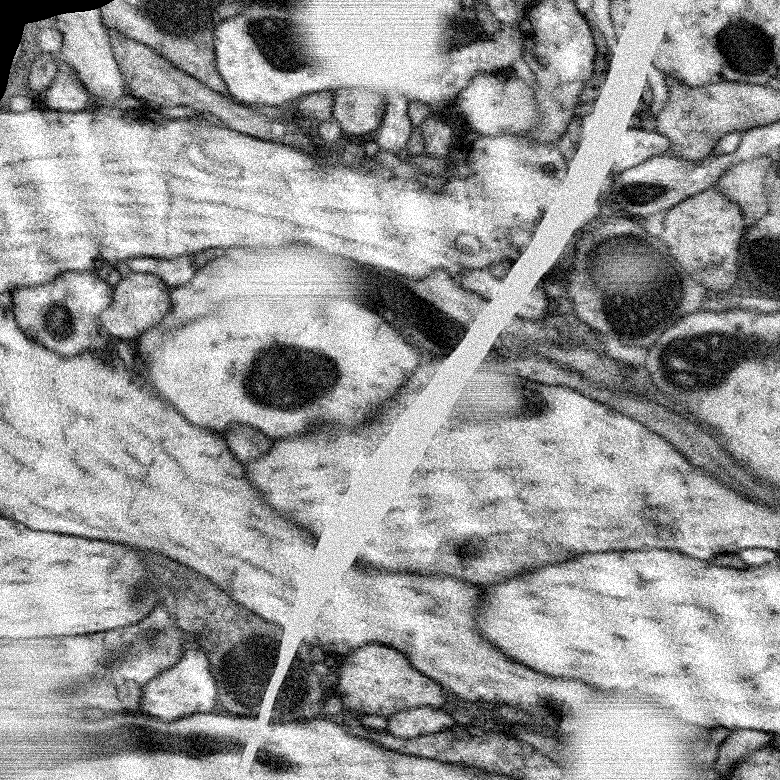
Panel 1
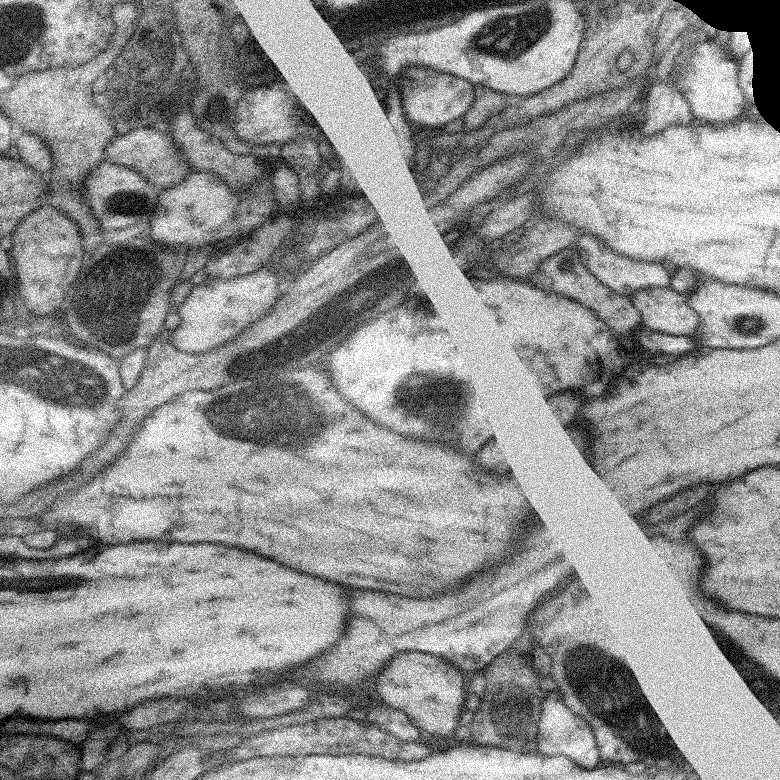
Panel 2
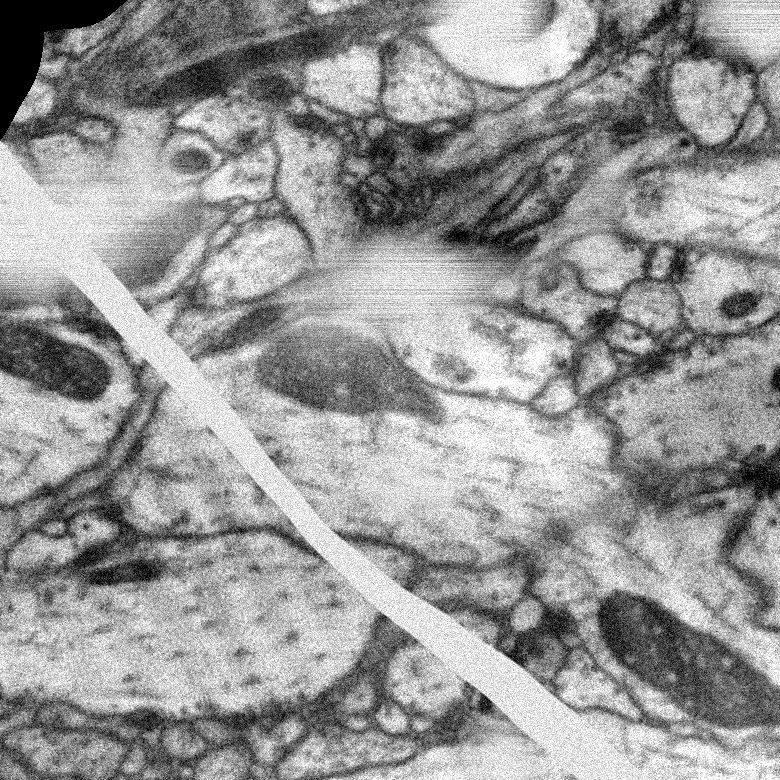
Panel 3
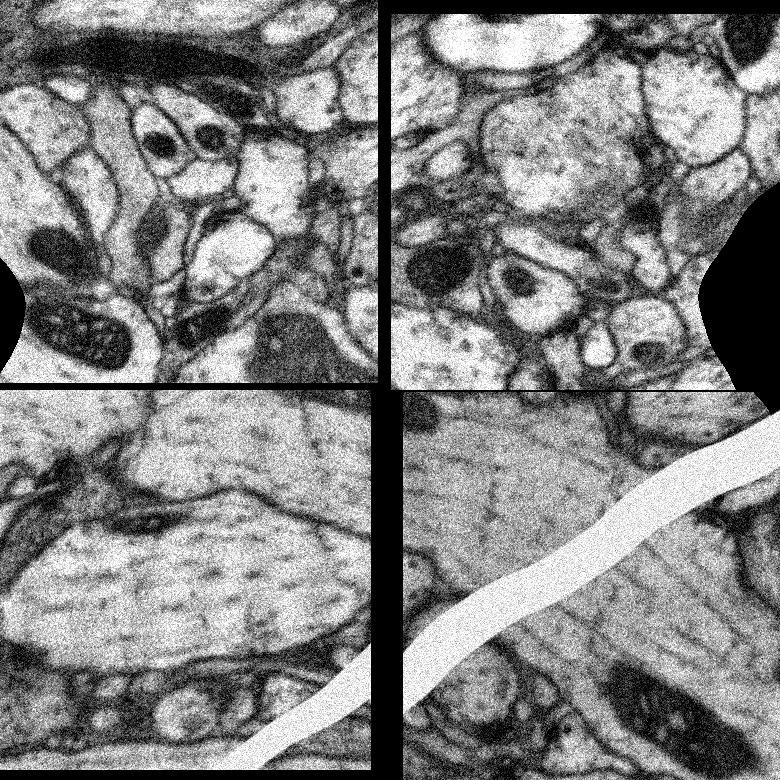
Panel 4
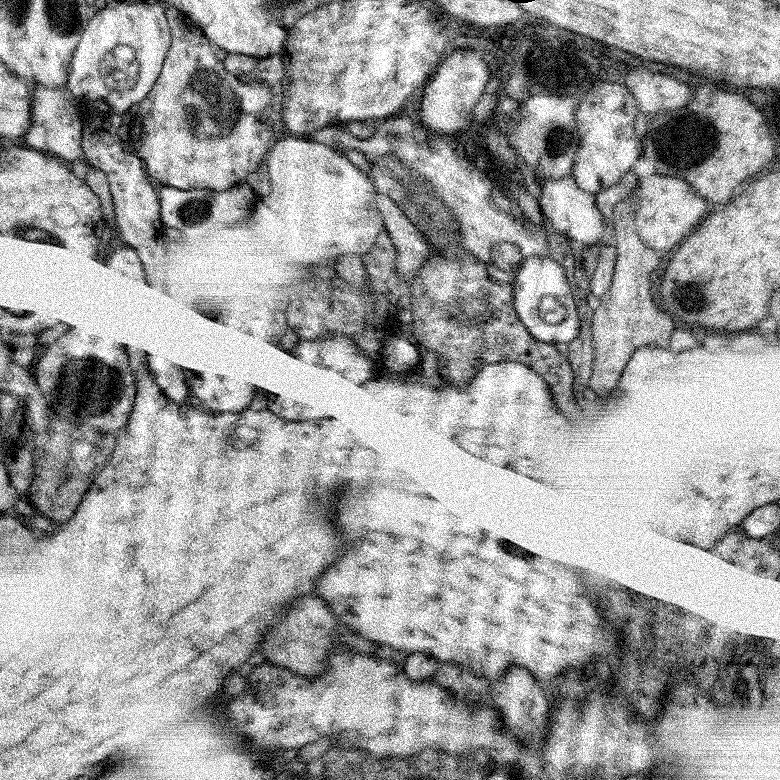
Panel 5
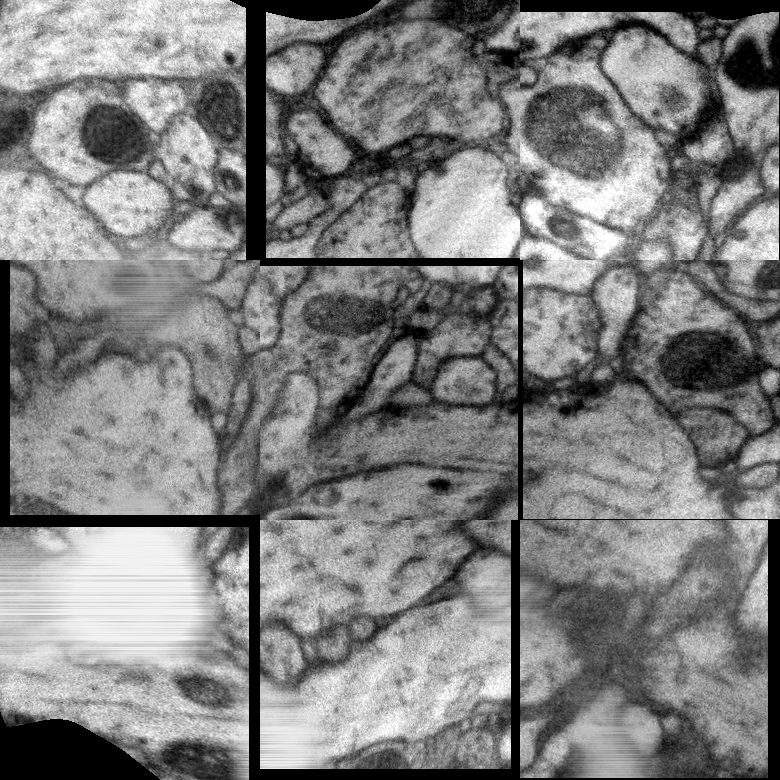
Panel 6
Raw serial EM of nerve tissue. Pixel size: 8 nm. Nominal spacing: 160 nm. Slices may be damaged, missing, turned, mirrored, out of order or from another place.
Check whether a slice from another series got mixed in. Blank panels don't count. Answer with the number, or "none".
none

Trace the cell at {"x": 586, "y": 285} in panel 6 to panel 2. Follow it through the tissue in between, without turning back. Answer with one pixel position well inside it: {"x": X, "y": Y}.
{"x": 565, "y": 274}

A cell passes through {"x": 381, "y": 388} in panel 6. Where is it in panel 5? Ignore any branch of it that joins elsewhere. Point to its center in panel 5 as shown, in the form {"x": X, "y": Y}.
{"x": 400, "y": 357}

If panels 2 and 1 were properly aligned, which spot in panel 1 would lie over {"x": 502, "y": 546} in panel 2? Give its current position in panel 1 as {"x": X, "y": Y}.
{"x": 240, "y": 513}

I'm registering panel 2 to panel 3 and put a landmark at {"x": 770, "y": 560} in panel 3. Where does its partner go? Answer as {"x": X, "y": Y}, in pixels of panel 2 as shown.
{"x": 775, "y": 543}

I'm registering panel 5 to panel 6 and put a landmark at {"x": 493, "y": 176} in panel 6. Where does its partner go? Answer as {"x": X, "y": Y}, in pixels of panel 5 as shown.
{"x": 278, "y": 170}

